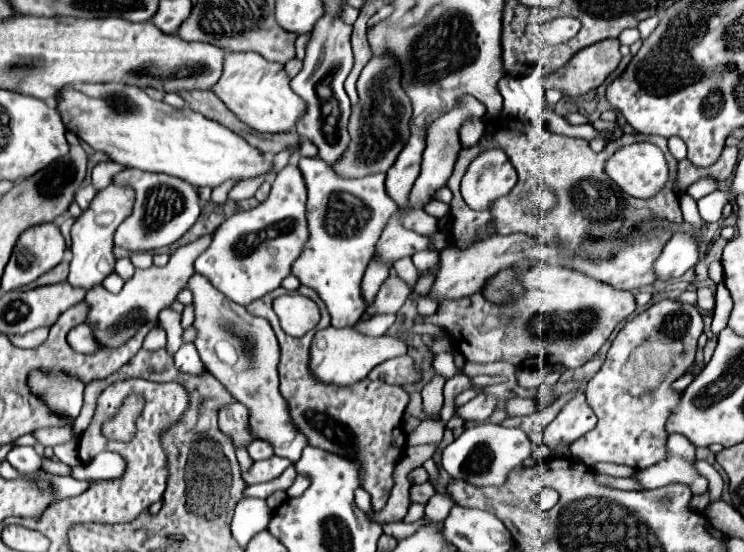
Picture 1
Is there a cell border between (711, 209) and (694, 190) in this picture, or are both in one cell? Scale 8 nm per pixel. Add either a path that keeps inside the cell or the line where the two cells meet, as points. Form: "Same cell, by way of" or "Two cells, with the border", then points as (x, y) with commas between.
Two cells, with the border (697, 201), (699, 201), (701, 198), (707, 197), (709, 194), (711, 194), (711, 192), (714, 192), (717, 189)

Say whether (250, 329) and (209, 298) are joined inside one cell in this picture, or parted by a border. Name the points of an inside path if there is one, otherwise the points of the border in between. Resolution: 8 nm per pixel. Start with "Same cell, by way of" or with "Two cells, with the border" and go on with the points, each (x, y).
Same cell, by way of (225, 322)

